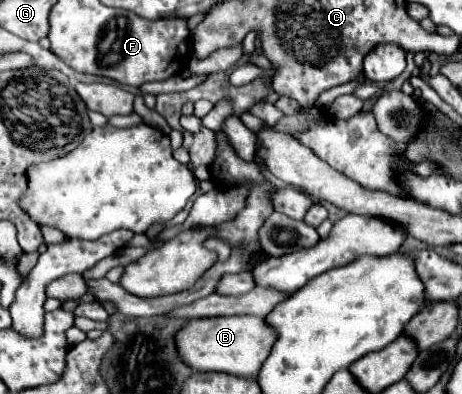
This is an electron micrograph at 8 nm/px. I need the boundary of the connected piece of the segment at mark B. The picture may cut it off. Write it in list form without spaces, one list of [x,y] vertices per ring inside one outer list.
[[[222,315],[192,319],[180,333],[176,333],[180,357],[196,371],[224,371],[242,377],[256,375],[270,355],[272,345],[278,339],[278,333],[256,315]]]

